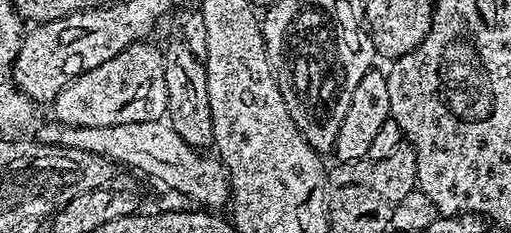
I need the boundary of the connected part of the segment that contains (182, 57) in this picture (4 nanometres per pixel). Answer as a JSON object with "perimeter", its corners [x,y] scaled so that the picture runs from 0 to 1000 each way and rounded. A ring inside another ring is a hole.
{"perimeter":[[[341,163],[333,193],[321,206],[321,369],[325,373],[325,494],[323,511],[339,541],[352,592],[382,644],[409,639],[419,614],[415,558],[415,455],[407,438],[407,335],[397,245],[376,232],[368,197],[354,167]]]}

